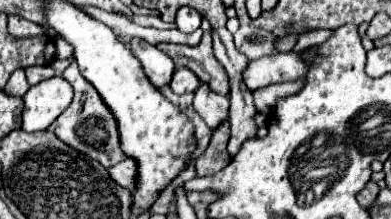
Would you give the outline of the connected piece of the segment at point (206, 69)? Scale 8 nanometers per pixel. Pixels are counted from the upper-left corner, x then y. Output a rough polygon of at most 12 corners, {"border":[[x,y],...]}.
{"border":[[212,35],[198,47],[160,45],[176,65],[188,67],[218,95],[228,77],[212,53]]}

